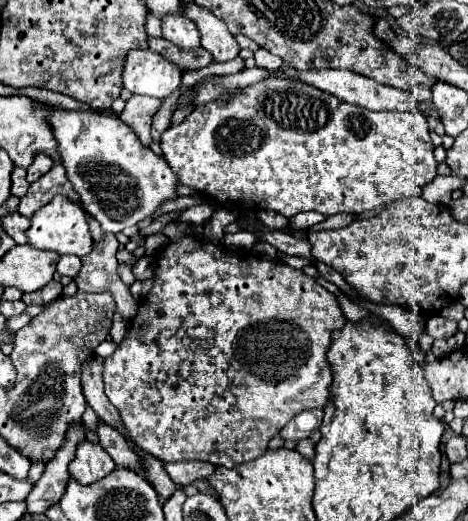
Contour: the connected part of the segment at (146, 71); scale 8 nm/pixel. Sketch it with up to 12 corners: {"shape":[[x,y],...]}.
{"shape":[[129,50],[123,88],[167,98],[183,70],[151,50]]}

